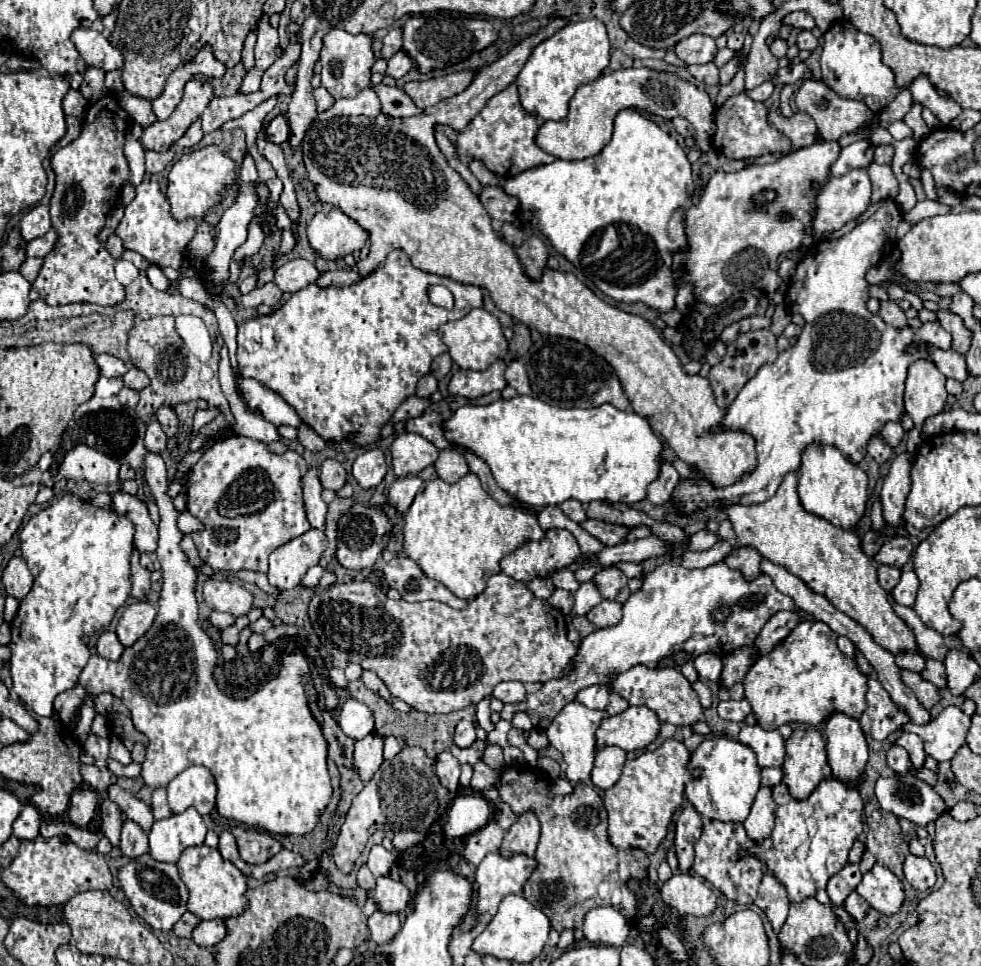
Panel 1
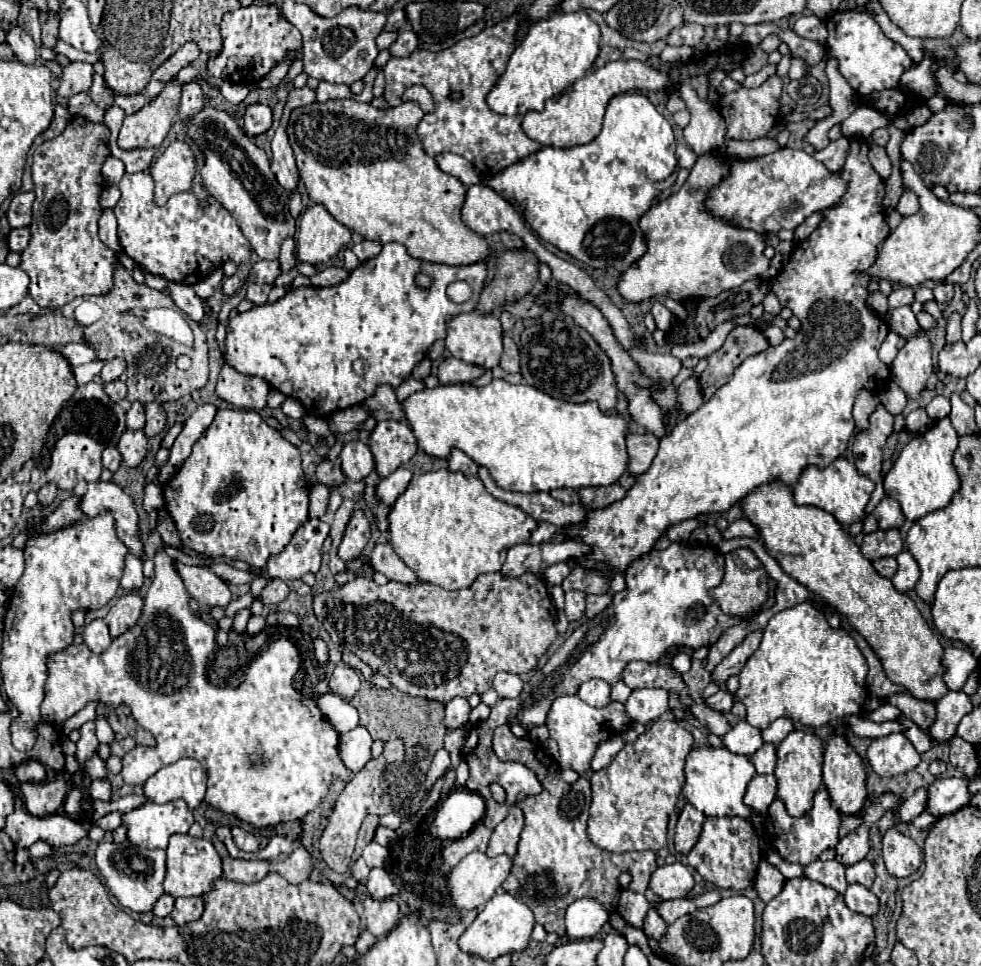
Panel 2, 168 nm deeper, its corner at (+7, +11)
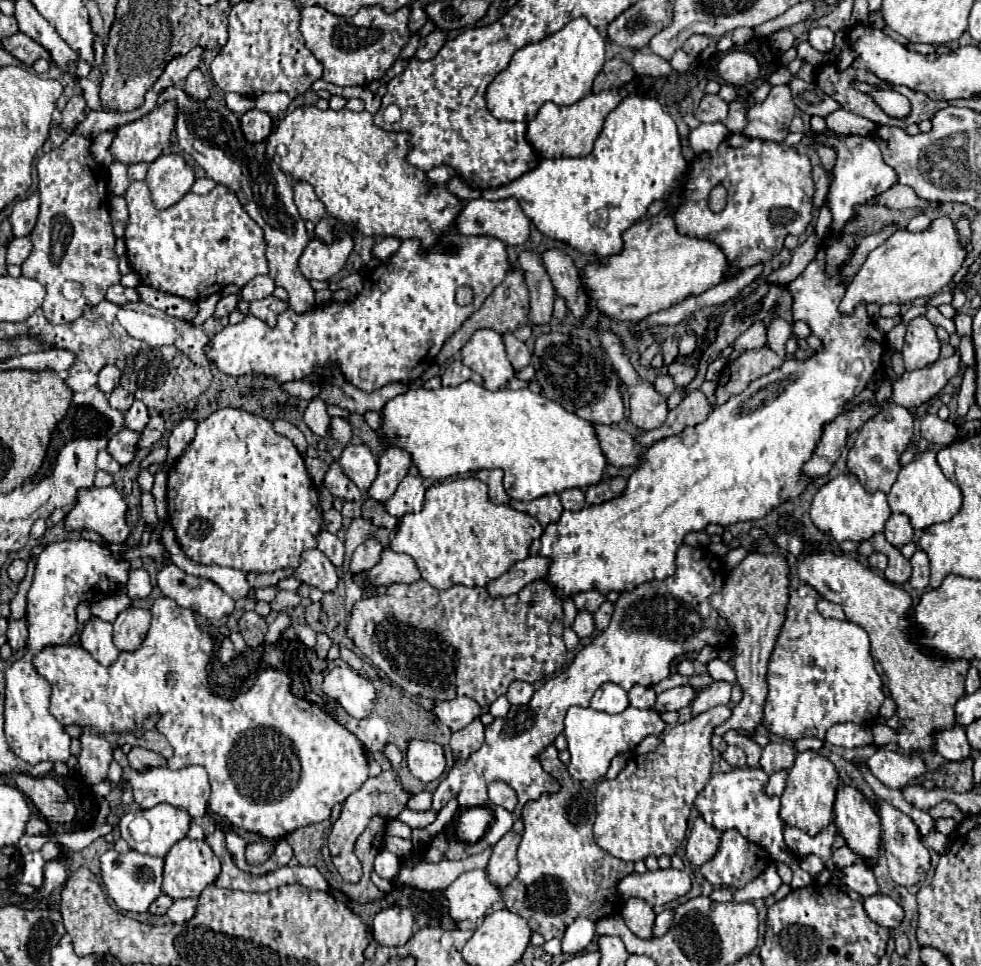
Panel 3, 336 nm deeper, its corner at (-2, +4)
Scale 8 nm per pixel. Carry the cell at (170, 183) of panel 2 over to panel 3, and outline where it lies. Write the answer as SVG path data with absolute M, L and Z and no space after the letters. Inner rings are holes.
M170 153L158 157L150 163L148 169L148 187L152 193L152 201L158 209L168 209L176 205L194 185L194 169L186 163L182 155Z

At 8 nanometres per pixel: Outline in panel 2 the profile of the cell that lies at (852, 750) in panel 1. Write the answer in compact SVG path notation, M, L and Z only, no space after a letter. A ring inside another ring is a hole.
M831 736L825 746L823 782L831 804L841 814L859 814L865 800L865 768L857 752L843 736Z

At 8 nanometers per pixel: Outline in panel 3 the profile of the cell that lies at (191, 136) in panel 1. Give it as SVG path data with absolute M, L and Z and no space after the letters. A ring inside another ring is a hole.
M194 69L194 71L186 77L186 81L184 81L184 91L186 91L186 95L188 95L190 99L194 99L194 101L206 101L206 99L210 97L210 89L208 89L208 85L206 85L204 75L202 75L200 69Z

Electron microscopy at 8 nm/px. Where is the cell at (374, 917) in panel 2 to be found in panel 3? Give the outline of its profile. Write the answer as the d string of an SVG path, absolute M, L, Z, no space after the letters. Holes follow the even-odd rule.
M386 907L374 915L372 933L380 945L404 945L412 937L414 917L406 907Z

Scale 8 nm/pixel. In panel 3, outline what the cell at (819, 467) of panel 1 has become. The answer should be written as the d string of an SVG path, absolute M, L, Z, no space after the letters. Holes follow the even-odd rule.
M850 473L850 475L834 477L832 481L828 481L826 485L822 485L816 491L814 501L810 505L810 517L812 517L812 523L822 533L830 535L838 543L842 543L846 539L866 541L874 533L880 533L884 529L884 523L890 517L890 507L886 501L886 493L882 493L882 491L868 493L860 485L858 477L854 473Z

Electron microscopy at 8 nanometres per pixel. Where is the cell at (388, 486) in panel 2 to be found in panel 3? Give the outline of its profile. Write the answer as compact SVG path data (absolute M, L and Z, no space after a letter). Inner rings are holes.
M406 475L398 485L396 493L384 503L386 511L394 517L404 517L406 513L414 513L422 509L424 501L424 485L420 477Z

